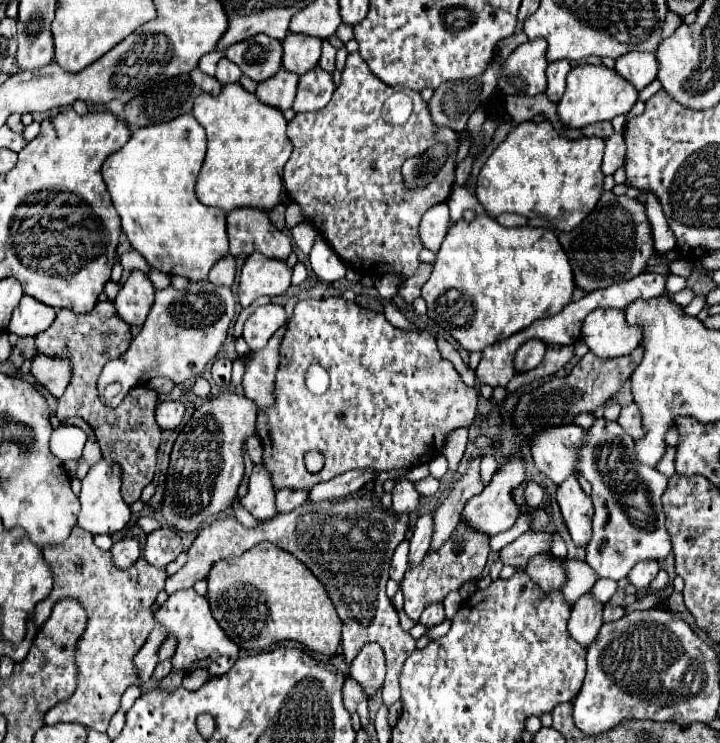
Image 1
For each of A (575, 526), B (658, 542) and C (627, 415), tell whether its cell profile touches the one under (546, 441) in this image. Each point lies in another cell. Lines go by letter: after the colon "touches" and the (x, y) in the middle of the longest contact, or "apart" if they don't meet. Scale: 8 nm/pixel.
A: touches (566, 477)
B: touches (576, 452)
C: apart

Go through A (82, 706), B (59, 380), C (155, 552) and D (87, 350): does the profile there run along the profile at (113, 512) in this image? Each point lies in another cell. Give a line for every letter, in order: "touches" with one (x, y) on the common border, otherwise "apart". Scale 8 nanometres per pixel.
A: touches (85, 529)
B: apart
C: apart
D: touches (120, 478)

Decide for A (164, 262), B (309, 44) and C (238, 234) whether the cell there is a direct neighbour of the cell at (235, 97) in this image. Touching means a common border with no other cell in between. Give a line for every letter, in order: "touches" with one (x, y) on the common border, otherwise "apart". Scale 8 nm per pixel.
A: touches (201, 167)
B: apart
C: touches (248, 206)

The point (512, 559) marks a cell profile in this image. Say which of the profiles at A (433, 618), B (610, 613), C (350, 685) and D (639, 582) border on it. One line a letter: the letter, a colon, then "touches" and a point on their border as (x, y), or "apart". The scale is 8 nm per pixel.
A: apart
B: apart
C: apart
D: apart

